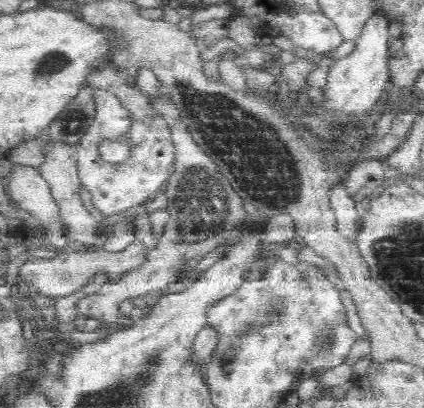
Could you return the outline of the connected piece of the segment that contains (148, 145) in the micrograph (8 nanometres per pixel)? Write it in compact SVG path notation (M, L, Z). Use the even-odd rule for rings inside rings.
M92 89L95 114L87 132L75 149L76 167L81 184L91 193L95 207L103 217L124 214L127 208L139 204L143 198L148 201L156 197L167 184L174 171L176 148L171 132L173 125L169 119L155 111L143 119L131 114L119 98L105 89ZM127 135L131 139L131 158L123 164L107 164L98 153L98 144L102 138Z

